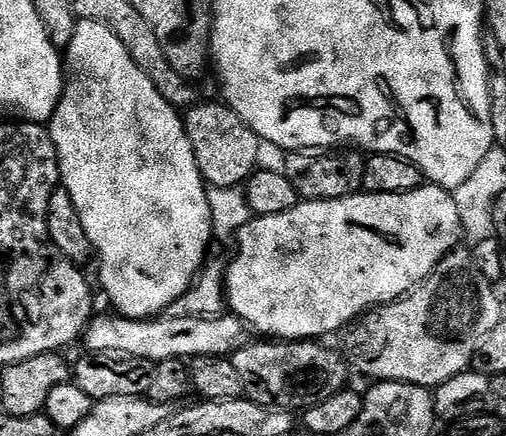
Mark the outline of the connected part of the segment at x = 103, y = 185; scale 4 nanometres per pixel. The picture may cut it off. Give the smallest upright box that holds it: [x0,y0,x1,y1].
[48,20,214,320]

